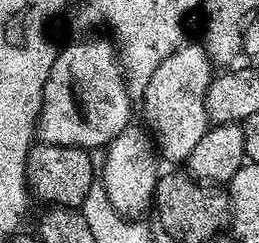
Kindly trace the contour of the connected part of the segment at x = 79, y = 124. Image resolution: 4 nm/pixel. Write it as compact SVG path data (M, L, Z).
M111 39L76 40L57 51L54 66L50 66L50 78L46 78L44 104L40 108L38 136L45 144L74 146L85 150L103 149L110 141L129 127L134 101L128 92L128 82L118 59L116 45Z

